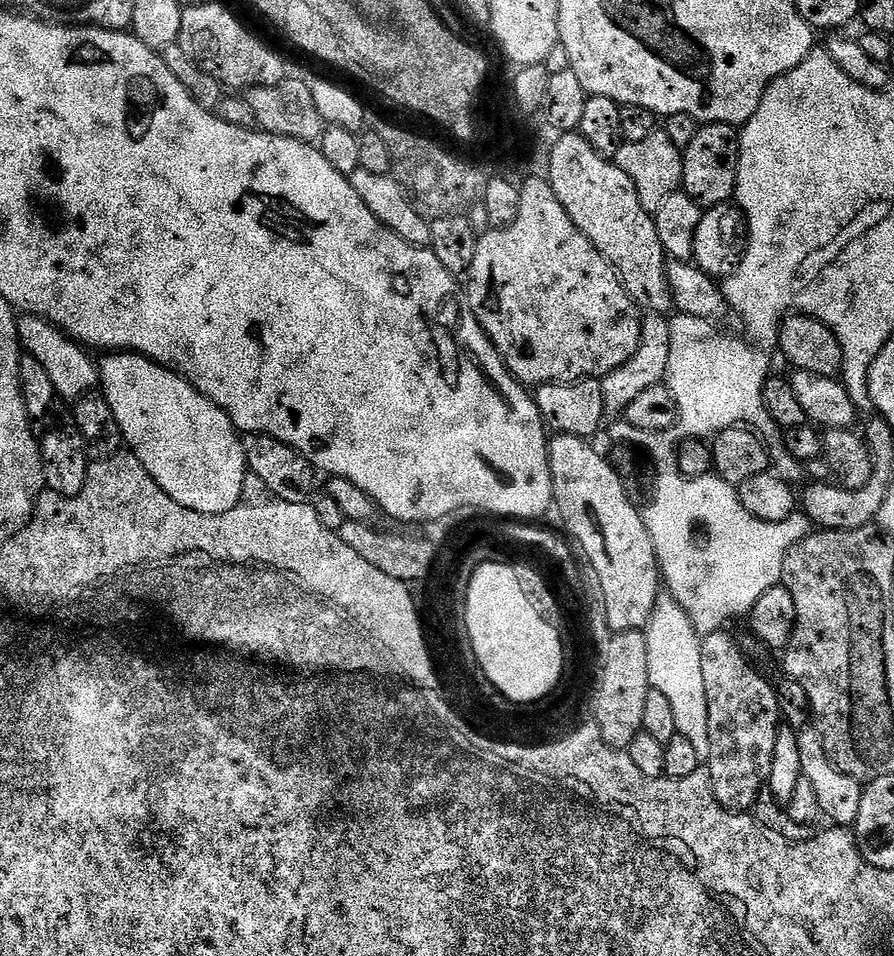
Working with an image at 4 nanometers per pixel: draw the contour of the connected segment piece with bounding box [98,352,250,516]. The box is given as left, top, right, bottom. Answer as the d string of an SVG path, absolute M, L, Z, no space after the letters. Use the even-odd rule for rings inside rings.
M114 352L103 358L105 360L98 364L102 395L110 402L114 418L118 418L125 445L133 456L140 459L142 466L146 466L154 482L158 482L174 502L198 514L221 516L234 510L244 493L244 479L250 474L250 469L241 433L232 425L228 414L206 399L183 376L165 365L139 356L137 352Z

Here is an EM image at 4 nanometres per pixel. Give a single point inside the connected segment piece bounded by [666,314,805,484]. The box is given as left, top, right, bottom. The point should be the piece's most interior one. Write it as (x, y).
(718, 384)

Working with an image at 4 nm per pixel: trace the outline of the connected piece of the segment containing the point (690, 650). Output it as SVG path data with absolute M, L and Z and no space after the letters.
M664 598L659 601L656 611L646 629L648 648L650 650L650 672L652 687L668 697L675 718L677 718L678 733L685 735L694 743L702 758L711 757L710 722L708 721L708 694L706 682L702 676L702 637L696 632L691 618L684 612L683 607L673 598Z

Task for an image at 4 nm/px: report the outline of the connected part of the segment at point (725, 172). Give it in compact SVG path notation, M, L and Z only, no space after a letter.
M704 124L700 126L684 153L684 183L687 196L707 210L716 204L729 203L736 194L740 133L734 124Z

